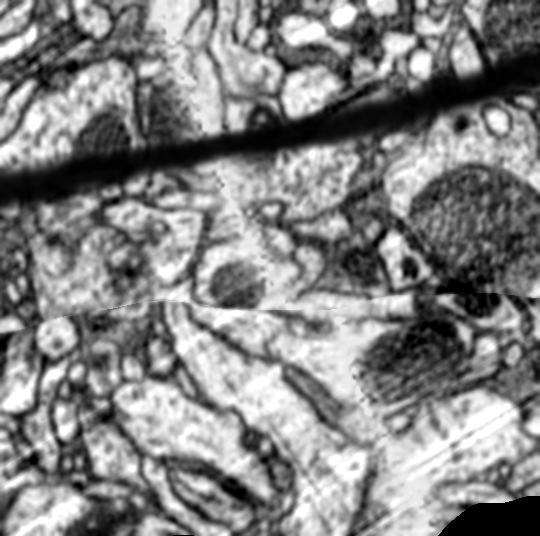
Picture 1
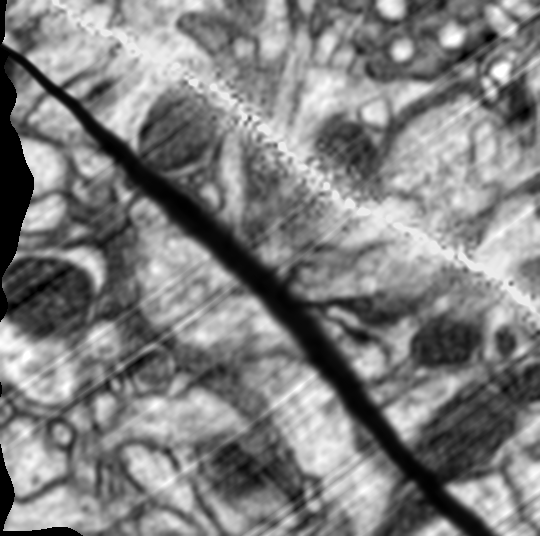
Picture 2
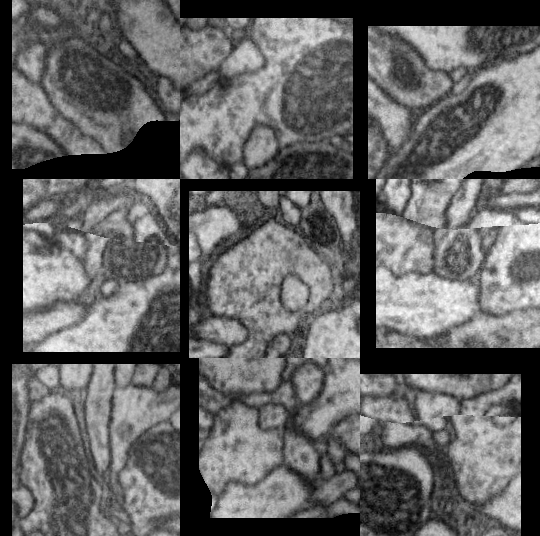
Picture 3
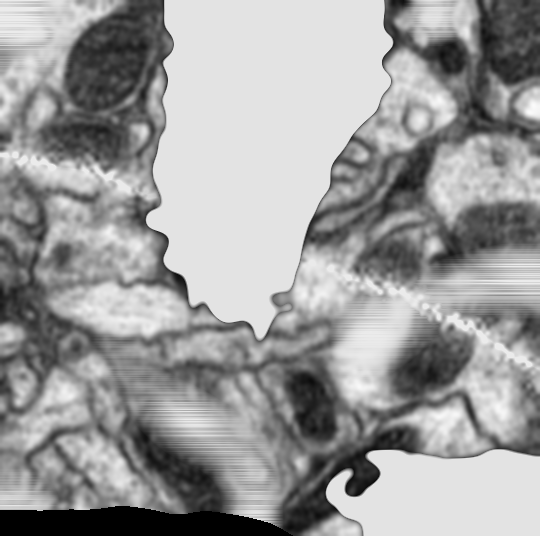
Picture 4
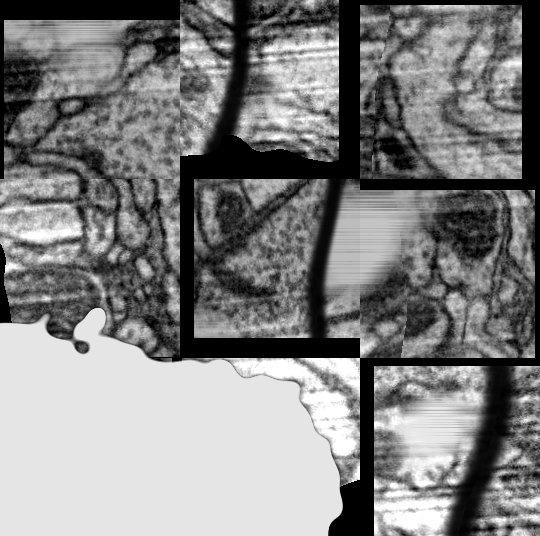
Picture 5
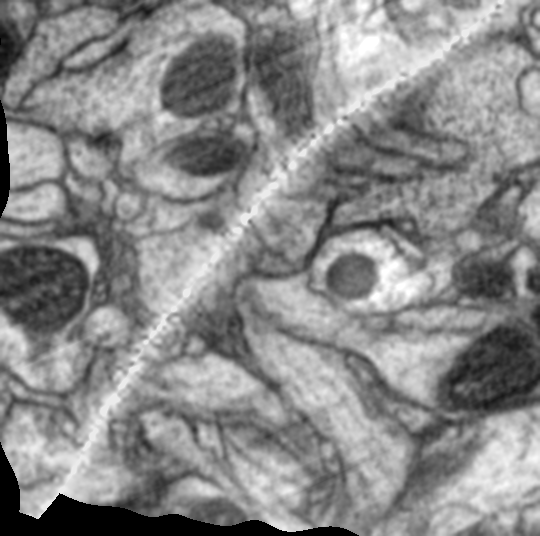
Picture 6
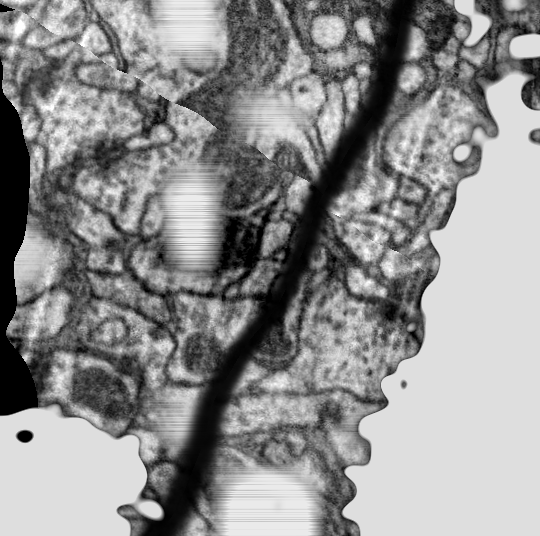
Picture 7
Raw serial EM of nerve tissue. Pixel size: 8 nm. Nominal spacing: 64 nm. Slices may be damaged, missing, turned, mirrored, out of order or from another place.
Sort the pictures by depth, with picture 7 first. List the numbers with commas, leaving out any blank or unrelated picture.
7, 4, 3, 2, 6, 1, 5

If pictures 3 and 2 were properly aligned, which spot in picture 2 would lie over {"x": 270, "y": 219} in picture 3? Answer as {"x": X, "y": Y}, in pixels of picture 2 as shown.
{"x": 468, "y": 95}

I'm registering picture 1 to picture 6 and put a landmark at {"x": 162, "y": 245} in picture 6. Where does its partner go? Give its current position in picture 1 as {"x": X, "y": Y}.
{"x": 50, "y": 243}

